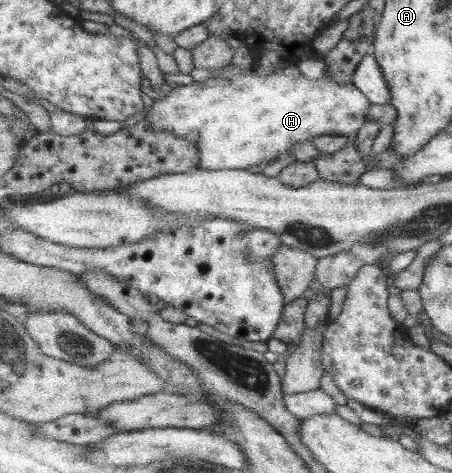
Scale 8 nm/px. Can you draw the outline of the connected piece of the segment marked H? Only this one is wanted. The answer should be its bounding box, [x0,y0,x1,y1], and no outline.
[145,69,373,170]

